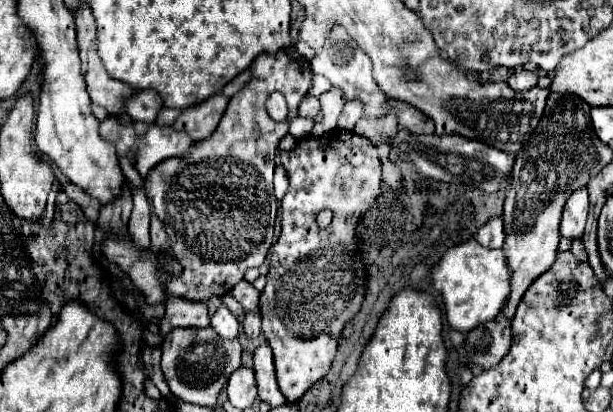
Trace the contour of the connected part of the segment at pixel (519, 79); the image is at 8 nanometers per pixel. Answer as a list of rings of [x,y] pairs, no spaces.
[[[514,71],[510,77],[508,77],[508,85],[514,89],[514,91],[524,91],[524,89],[532,89],[538,81],[538,75],[534,71]]]

